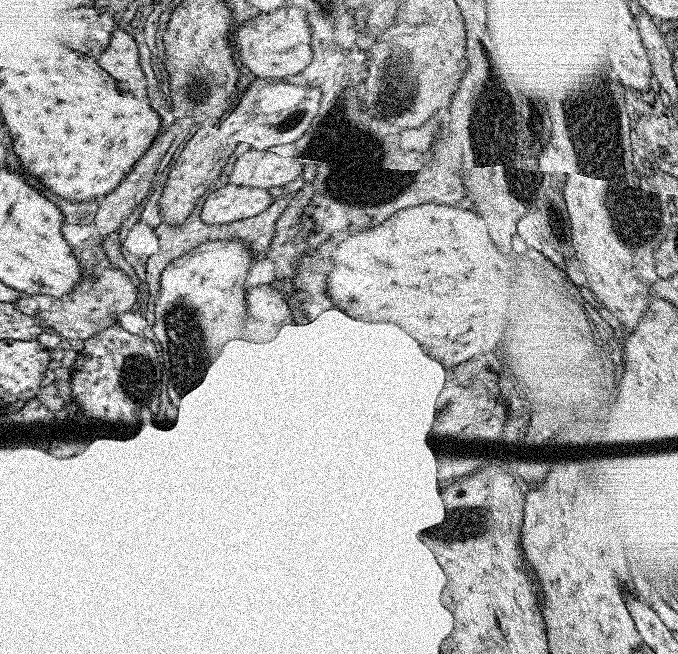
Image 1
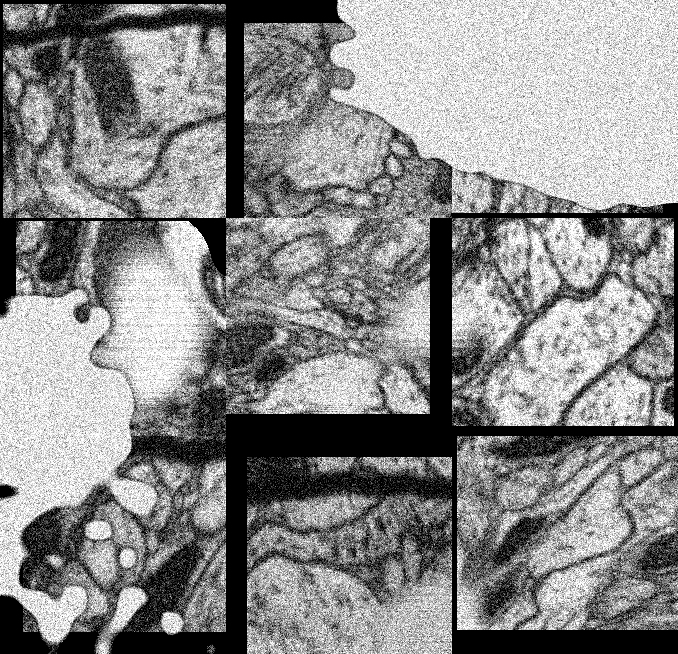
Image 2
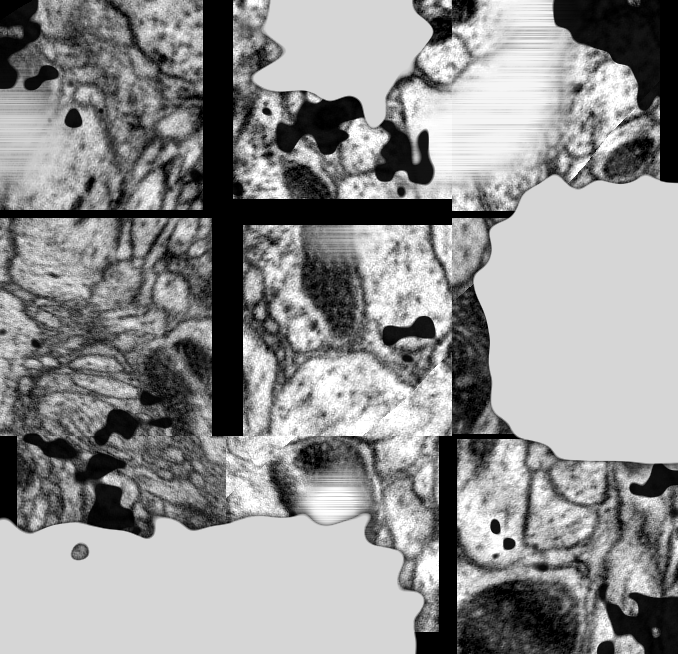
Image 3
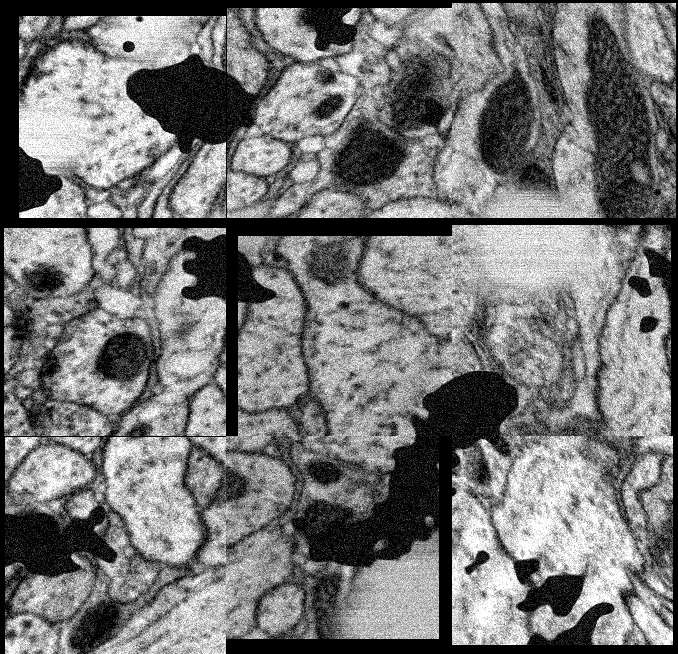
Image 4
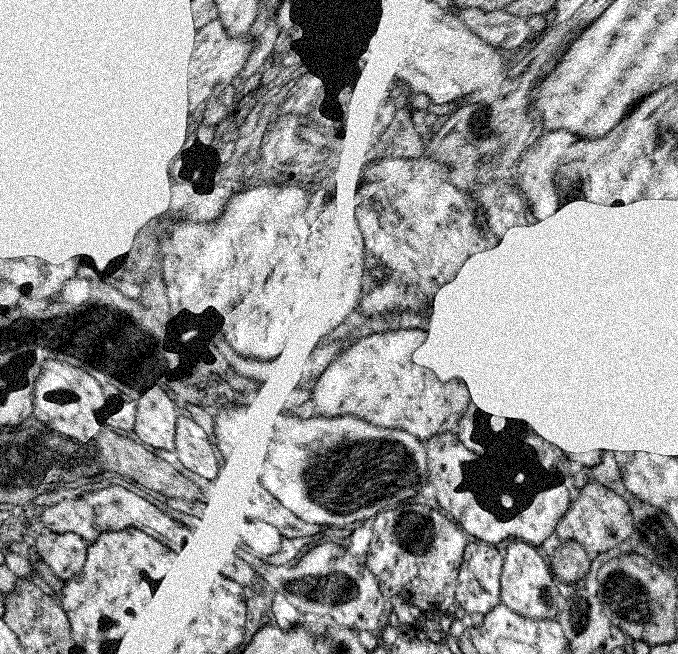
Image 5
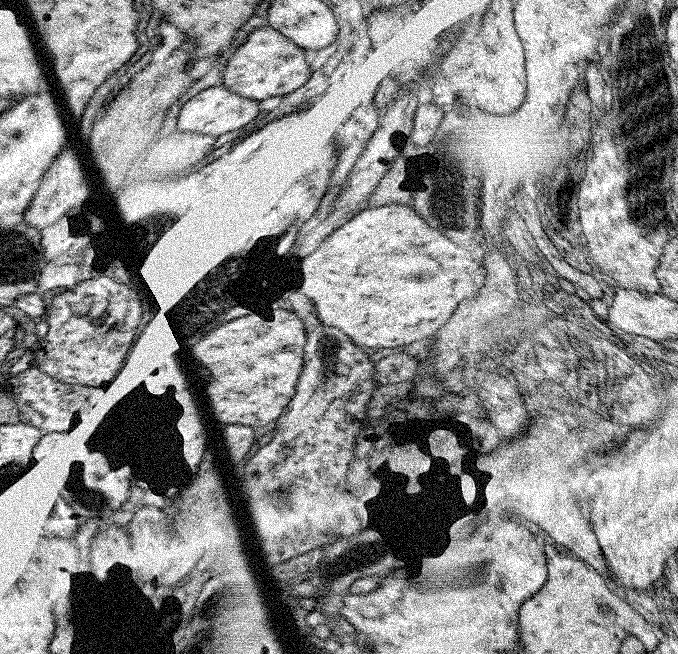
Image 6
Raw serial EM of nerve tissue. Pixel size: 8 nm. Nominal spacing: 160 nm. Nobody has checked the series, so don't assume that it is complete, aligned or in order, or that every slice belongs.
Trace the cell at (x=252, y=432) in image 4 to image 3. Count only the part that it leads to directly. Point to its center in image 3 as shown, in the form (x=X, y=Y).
(x=378, y=141)

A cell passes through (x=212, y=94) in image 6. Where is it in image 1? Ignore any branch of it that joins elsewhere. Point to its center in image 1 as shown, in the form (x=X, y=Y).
(x=258, y=169)

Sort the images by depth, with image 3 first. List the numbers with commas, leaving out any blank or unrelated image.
3, 6, 2, 5, 1, 4

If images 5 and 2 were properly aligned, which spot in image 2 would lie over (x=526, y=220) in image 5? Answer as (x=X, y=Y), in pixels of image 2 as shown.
(x=58, y=103)

